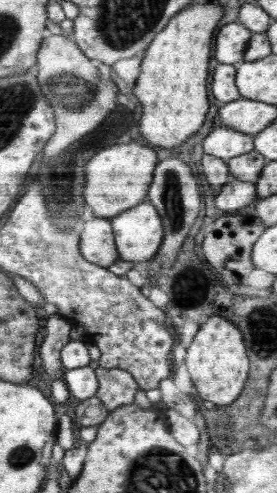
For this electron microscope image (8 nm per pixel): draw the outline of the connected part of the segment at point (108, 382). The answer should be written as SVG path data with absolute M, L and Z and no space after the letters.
M101 366L94 369L94 372L98 380L96 396L109 412L135 401L140 387L132 372L121 368L105 369Z

